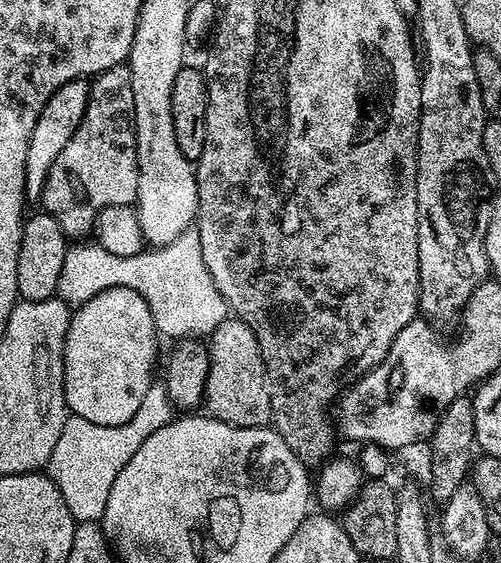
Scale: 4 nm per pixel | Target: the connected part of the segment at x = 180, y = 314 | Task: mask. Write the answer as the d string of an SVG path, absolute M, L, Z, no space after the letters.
M194 225L183 230L161 248L142 249L137 255L118 256L98 243L75 243L68 246L65 257L71 257L71 287L75 297L60 298L71 309L81 307L109 288L131 288L148 303L158 336L172 341L207 337L228 318L229 310L203 262L199 231Z

